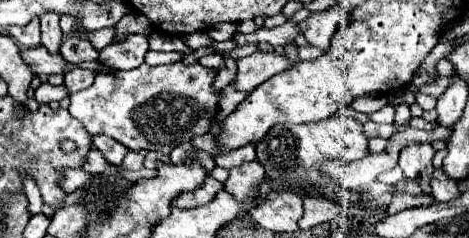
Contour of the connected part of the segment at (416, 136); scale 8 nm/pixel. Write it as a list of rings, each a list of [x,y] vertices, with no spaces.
[[[436,126],[432,134],[422,132],[422,130],[406,130],[406,132],[396,132],[390,140],[384,152],[380,154],[366,154],[362,160],[354,162],[344,162],[344,160],[330,160],[330,162],[320,162],[318,170],[320,174],[328,176],[330,180],[336,180],[344,188],[364,188],[370,182],[374,182],[382,172],[392,170],[398,162],[398,152],[412,144],[412,142],[434,142],[434,140],[446,140],[450,134],[448,128]]]

